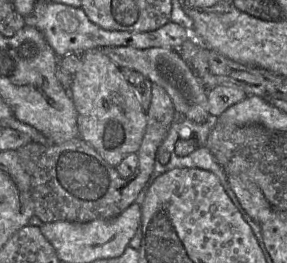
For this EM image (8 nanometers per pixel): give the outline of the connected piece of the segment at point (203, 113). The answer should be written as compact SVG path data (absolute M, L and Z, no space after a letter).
M130 46L103 47L101 50L120 69L129 68L138 71L152 83L165 89L172 99L176 112L185 115L189 120L197 124L205 123L211 118L207 98L208 89L182 59L178 50L161 47L137 49Z

